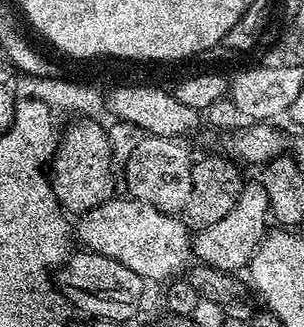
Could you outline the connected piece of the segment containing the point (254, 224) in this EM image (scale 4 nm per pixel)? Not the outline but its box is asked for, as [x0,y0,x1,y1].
[192,180,271,272]

